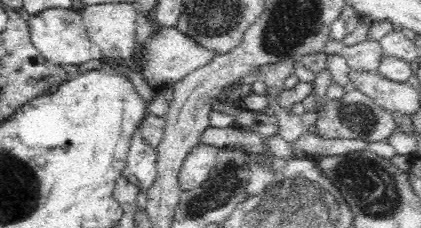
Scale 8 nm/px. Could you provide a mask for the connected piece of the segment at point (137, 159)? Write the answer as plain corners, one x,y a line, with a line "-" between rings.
139,128
132,137
123,175
134,175
139,181
139,189
146,193
156,179
156,163
157,149
144,142
143,132

